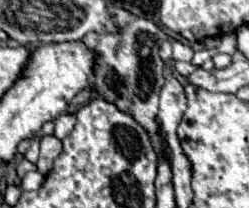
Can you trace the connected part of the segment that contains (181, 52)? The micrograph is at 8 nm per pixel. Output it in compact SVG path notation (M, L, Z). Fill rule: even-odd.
M173 41L173 59L191 61L191 57L193 57L193 49L189 45L183 45L179 41Z

